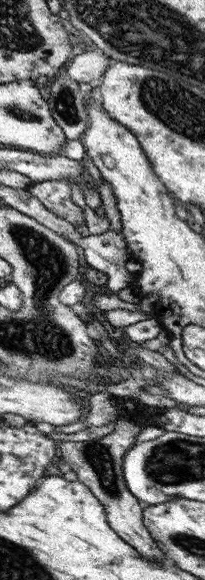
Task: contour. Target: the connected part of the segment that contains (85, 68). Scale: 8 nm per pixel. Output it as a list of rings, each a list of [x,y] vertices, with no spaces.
[[[93,47],[71,57],[66,64],[65,73],[86,89],[99,80],[103,71],[108,67],[109,59]]]

